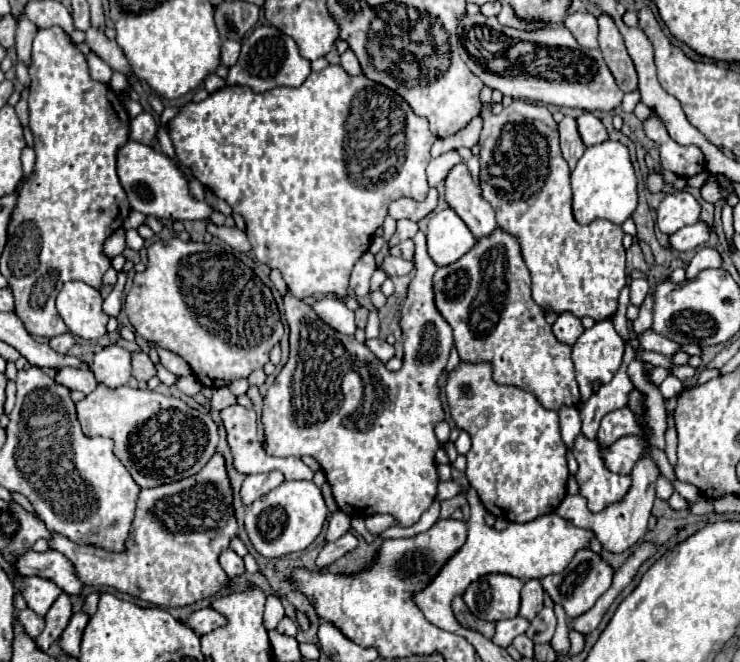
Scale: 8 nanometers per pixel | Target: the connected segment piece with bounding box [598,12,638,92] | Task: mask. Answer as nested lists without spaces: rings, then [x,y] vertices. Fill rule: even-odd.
[[[600,14],[598,16],[598,42],[600,42],[600,50],[604,54],[604,60],[610,68],[610,72],[616,78],[616,84],[622,92],[634,92],[638,90],[638,76],[634,70],[634,64],[626,52],[622,34],[614,22],[612,16],[608,14]]]

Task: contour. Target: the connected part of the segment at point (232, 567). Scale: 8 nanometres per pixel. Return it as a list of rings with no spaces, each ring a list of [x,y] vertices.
[[[226,550],[224,554],[220,554],[220,564],[230,578],[238,578],[244,574],[244,560],[234,550]]]

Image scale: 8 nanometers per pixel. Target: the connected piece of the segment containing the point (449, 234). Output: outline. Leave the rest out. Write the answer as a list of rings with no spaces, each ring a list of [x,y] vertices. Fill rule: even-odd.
[[[446,208],[430,218],[426,238],[428,254],[438,266],[456,262],[476,244],[474,234],[452,208]]]

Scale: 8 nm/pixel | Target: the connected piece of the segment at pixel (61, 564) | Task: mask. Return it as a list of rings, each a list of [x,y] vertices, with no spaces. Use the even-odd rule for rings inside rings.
[[[30,550],[28,554],[24,554],[24,558],[20,558],[20,562],[16,562],[16,566],[18,566],[22,576],[34,576],[36,574],[36,576],[52,580],[66,594],[82,596],[84,584],[76,576],[74,564],[58,550],[48,550],[44,554]]]

